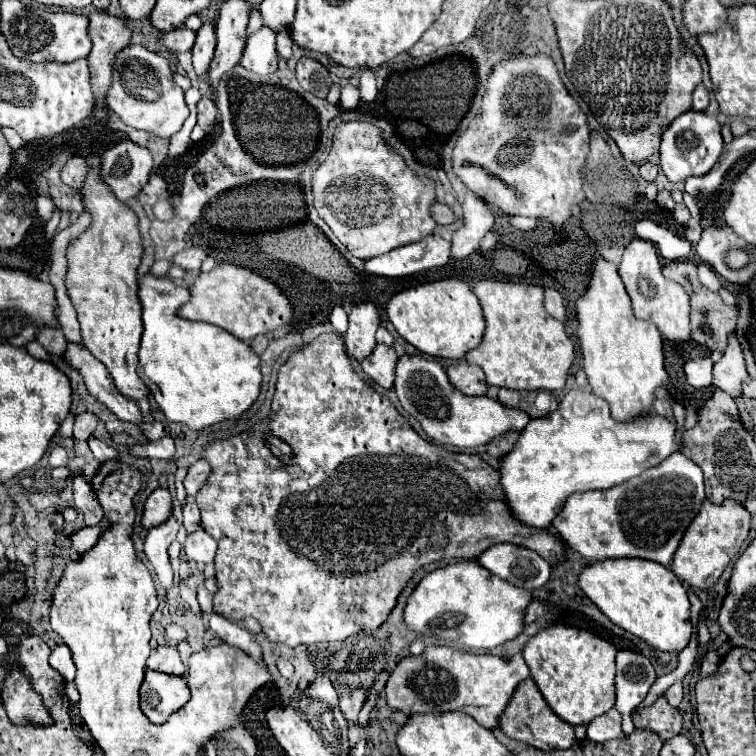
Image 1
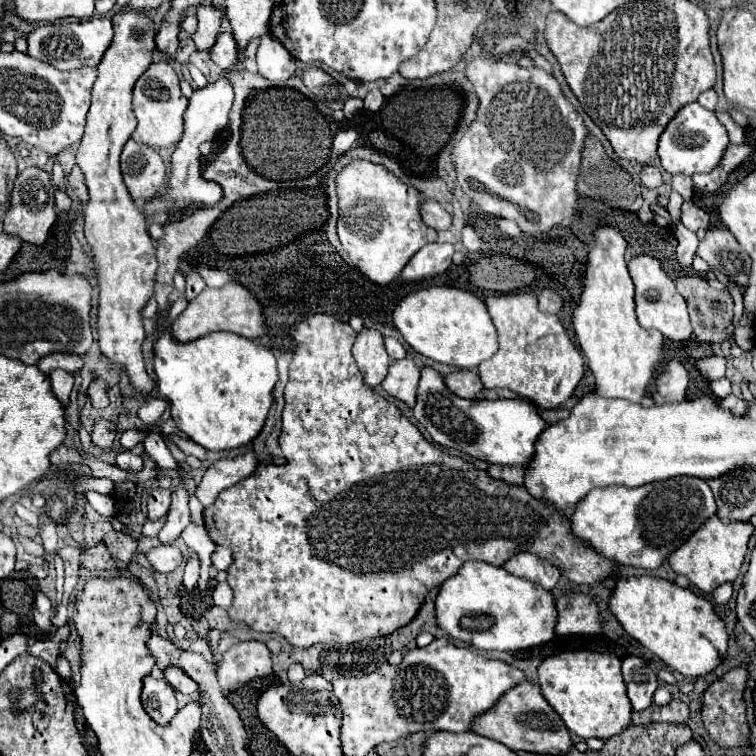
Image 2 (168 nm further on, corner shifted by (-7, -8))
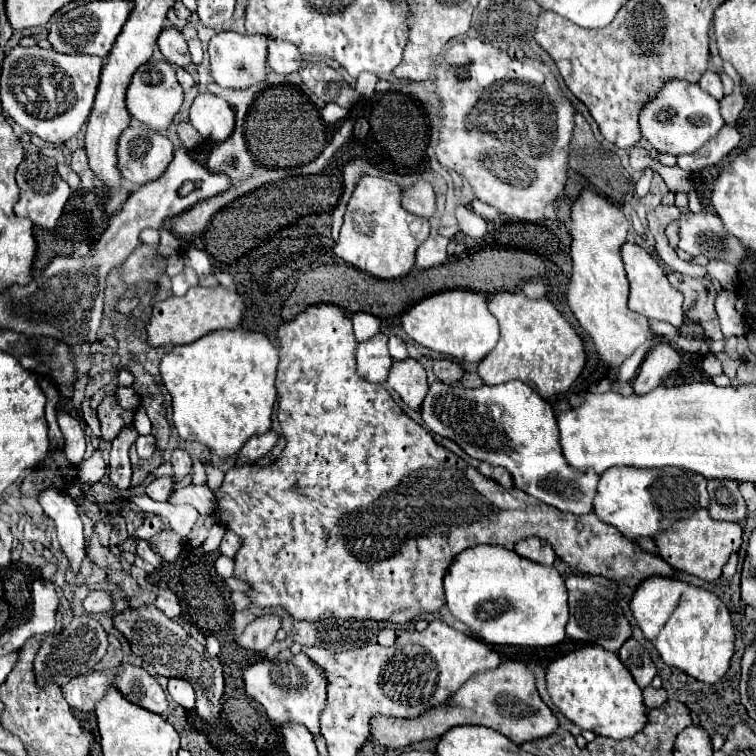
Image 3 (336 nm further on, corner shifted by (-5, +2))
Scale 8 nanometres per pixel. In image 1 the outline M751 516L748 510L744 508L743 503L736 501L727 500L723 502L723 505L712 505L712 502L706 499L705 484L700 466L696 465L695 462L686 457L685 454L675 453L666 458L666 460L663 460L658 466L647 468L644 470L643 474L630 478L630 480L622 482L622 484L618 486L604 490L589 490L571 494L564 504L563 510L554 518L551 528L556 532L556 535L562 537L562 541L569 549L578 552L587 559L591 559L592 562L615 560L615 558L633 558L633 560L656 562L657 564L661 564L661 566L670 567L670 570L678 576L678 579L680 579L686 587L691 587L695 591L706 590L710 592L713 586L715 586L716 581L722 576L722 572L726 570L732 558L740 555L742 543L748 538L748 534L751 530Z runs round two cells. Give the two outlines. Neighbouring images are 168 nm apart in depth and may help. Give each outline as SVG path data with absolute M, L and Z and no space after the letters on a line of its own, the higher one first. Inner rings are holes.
M675 453L658 466L647 468L643 474L630 478L618 486L571 494L563 510L554 518L551 528L556 535L562 537L562 541L569 549L591 559L592 562L633 558L670 567L684 532L698 514L705 499L702 469L685 454Z
M705 499L698 514L684 532L684 537L672 557L670 570L686 587L710 592L732 558L740 555L742 543L751 530L751 516L743 503L727 500L723 505L712 505L712 502Z

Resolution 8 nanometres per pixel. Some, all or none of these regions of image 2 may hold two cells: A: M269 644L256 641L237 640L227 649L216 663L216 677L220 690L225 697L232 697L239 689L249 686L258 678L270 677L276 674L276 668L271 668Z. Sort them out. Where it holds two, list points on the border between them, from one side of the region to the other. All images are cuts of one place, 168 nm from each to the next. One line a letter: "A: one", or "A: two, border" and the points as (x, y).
A: one

